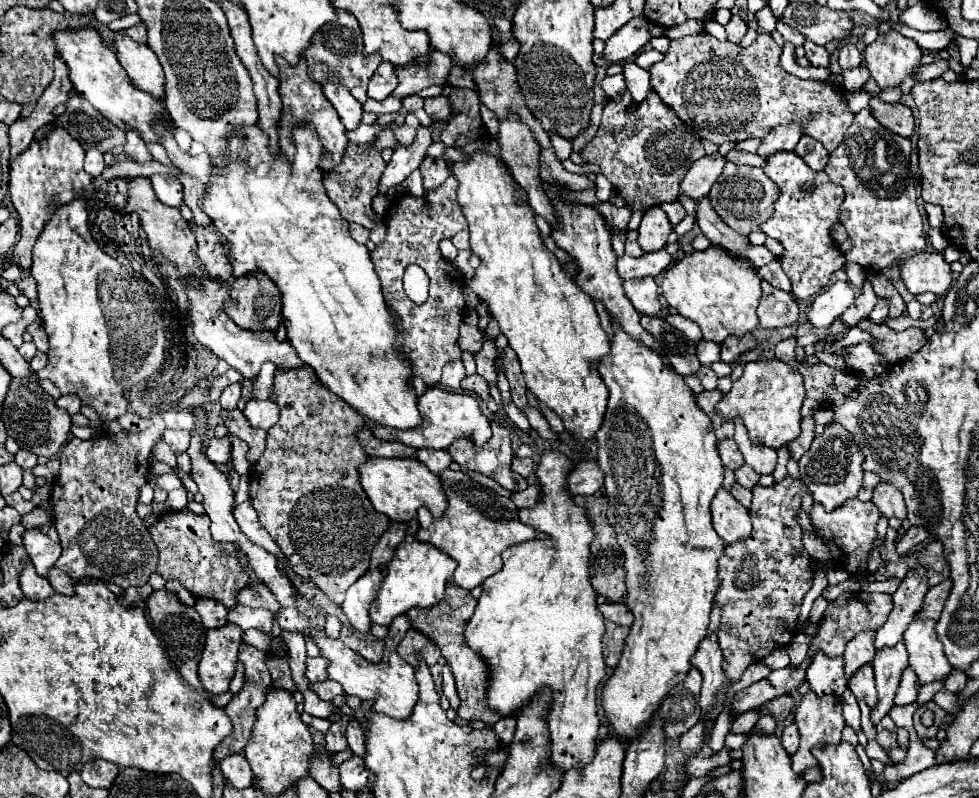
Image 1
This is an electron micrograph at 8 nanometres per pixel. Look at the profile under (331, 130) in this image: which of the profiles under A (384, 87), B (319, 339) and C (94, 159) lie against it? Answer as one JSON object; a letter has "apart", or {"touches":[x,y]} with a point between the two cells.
{"A":"apart","B":{"touches":[293,142]},"C":"apart"}

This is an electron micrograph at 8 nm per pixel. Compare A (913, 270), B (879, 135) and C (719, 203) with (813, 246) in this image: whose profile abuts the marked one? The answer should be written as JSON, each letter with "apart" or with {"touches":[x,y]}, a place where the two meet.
{"A":"apart","B":{"touches":[841,187]},"C":{"touches":[775,200]}}

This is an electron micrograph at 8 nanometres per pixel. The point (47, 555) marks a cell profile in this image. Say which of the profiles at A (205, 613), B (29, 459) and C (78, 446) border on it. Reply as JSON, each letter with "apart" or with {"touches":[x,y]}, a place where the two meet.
{"A":"apart","B":"apart","C":{"touches":[59,556]}}

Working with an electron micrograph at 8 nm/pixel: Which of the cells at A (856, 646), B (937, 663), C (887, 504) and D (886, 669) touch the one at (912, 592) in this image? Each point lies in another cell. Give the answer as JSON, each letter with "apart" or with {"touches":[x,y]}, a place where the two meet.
{"A":{"touches":[874,640]},"B":{"touches":[907,627]},"C":"apart","D":{"touches":[890,646]}}

